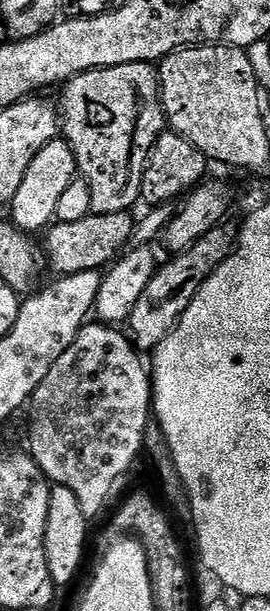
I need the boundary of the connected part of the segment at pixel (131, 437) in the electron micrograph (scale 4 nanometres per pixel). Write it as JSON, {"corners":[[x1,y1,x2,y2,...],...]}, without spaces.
{"corners":[[101,322,84,323,73,346,53,362,49,374,31,395,31,421,27,424,27,440,31,457,43,471,52,485,69,486,74,497,81,504,81,514,89,518,107,504,115,483,140,459,145,438,145,424,153,408,153,380,149,368,143,365,144,357,139,355,126,335,118,327,106,326]]}

